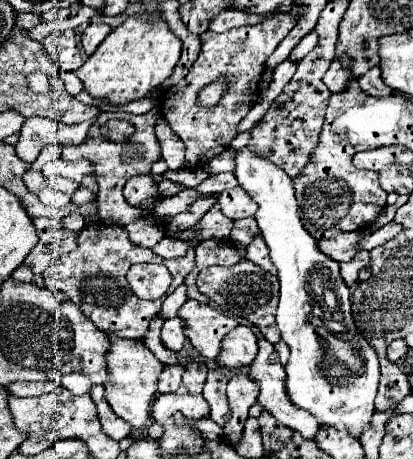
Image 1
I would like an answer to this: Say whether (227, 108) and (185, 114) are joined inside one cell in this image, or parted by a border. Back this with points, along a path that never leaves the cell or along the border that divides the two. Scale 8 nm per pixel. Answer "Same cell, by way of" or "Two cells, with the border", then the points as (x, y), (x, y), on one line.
Same cell, by way of (188, 126)

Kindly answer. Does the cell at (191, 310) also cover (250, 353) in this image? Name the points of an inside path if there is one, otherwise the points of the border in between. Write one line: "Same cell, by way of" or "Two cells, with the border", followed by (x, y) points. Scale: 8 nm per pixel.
Two cells, with the border (214, 360), (220, 354), (221, 344), (223, 343), (224, 337), (230, 331), (232, 331), (232, 329), (235, 329), (239, 325)

